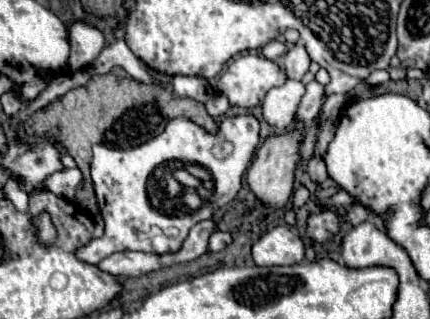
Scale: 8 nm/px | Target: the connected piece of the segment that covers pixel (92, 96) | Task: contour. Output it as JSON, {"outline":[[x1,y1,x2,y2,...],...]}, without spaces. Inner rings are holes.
{"outline":[[113,73,103,77,93,77,87,87,71,89,63,97,59,97,55,103,47,105,45,109,29,115,23,123,23,129,27,137,47,137,53,139,57,145,61,145,79,165,83,179,77,187,75,201,81,209,93,213,97,211,93,181,89,177,89,161,91,161,91,147,93,139,95,143,103,141,107,137,107,129,111,129,111,135,119,133,115,129,121,129,121,149,129,149,135,145,143,145,143,141,151,141,151,137,157,137,163,133,167,121,171,117,189,117,191,121,203,125,207,133,213,133,213,119,207,115,205,105,193,99,177,99,173,97,169,87,155,87,155,85,143,85,135,83,131,79,121,79,119,89,115,93,115,77],[111,97,115,97,115,105,111,105]]}

